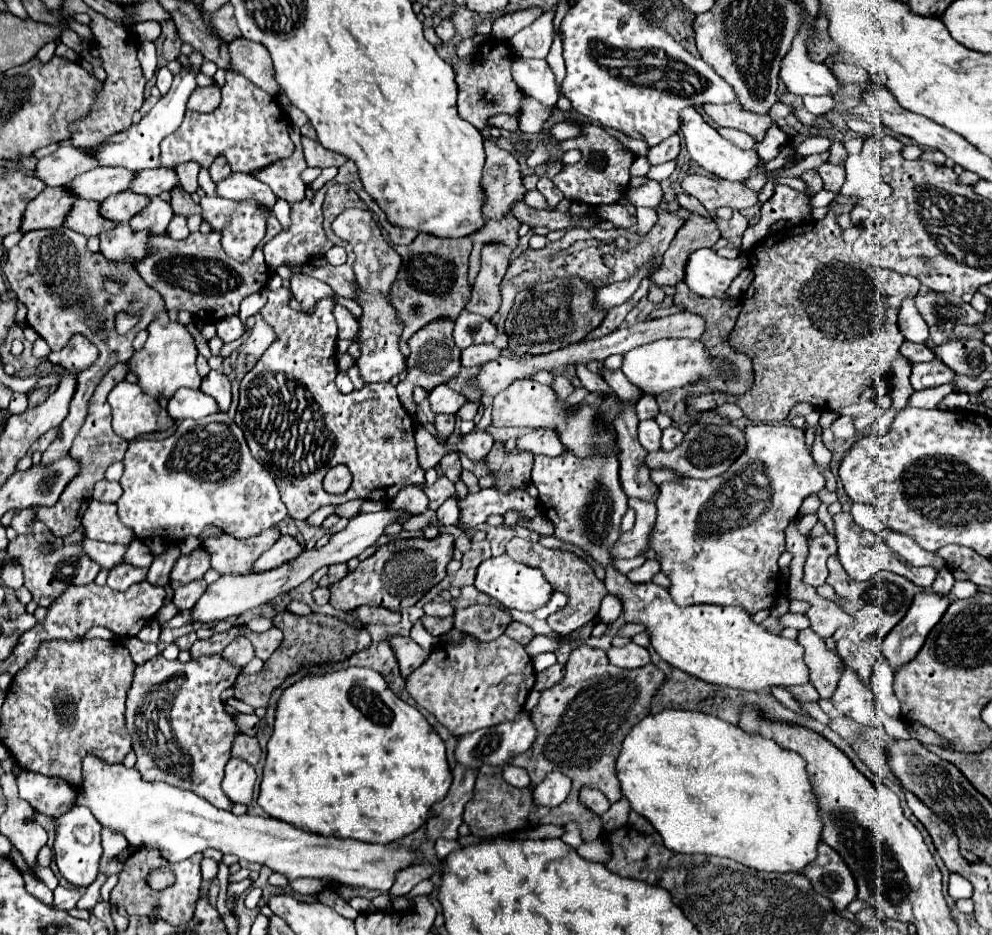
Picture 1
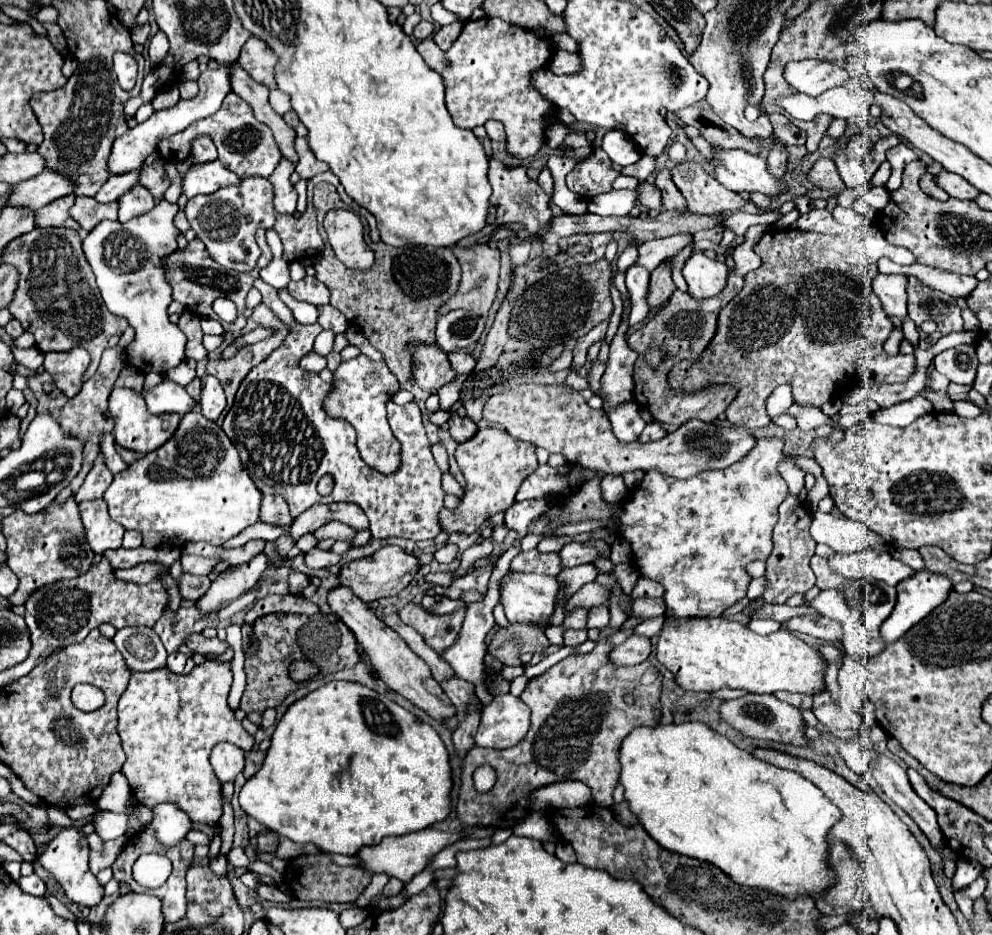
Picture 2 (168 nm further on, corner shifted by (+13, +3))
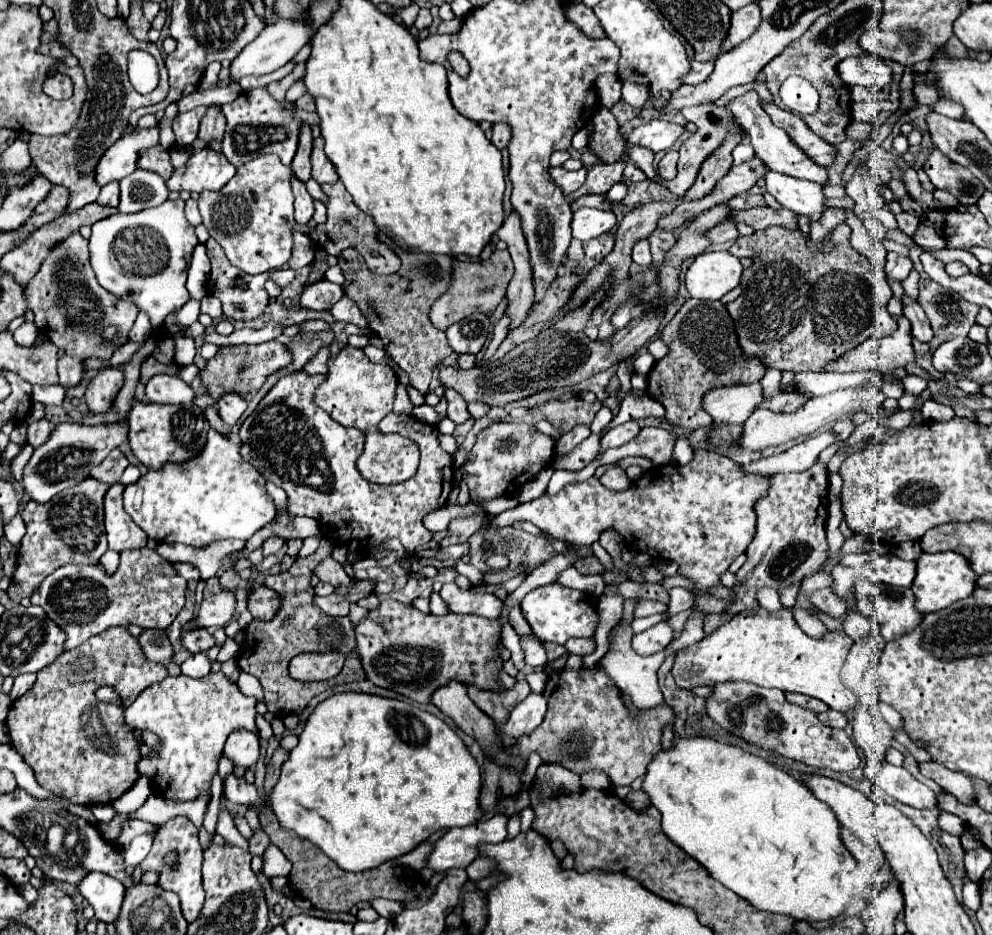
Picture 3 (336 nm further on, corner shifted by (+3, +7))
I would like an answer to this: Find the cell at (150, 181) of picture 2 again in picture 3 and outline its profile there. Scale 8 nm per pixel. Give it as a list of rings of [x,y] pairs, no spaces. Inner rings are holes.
[[[152,147],[152,149],[144,151],[138,159],[138,167],[158,173],[164,179],[170,179],[172,171],[174,171],[174,167],[170,163],[170,151],[164,147]]]

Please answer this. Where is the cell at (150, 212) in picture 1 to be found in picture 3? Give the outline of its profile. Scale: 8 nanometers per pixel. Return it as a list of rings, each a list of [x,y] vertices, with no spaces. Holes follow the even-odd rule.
[[[138,169],[132,175],[120,179],[120,205],[122,213],[138,213],[148,207],[156,207],[168,199],[166,181],[152,173]]]

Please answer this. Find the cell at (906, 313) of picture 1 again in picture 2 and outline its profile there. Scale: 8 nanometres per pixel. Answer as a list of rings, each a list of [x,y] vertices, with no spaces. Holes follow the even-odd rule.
[[[876,275],[874,293],[880,297],[888,317],[906,317],[906,285],[908,277],[904,275]]]

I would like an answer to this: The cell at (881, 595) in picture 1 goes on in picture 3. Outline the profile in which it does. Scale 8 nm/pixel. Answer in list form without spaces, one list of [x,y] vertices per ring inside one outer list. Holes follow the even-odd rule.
[[[856,579],[854,595],[856,595],[858,611],[866,619],[874,619],[880,625],[886,643],[892,641],[892,639],[898,639],[900,635],[910,633],[922,621],[922,613],[918,613],[914,609],[914,595],[906,587],[892,587],[892,585],[884,585],[884,583],[874,585],[874,583],[866,581],[866,579]]]

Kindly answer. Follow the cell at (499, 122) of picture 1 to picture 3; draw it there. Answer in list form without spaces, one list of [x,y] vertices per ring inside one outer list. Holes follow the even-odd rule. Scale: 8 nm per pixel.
[[[496,123],[492,127],[492,143],[498,147],[498,149],[504,149],[512,139],[512,129],[506,125],[506,123]]]

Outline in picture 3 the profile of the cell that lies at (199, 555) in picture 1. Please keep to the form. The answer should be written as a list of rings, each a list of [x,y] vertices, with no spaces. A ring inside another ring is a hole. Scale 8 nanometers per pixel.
[[[266,483],[266,491],[270,493],[270,497],[274,499],[274,505],[276,505],[276,519],[272,523],[268,523],[268,527],[262,527],[260,533],[256,533],[256,537],[252,537],[244,549],[240,551],[234,551],[230,555],[226,555],[222,559],[222,567],[224,569],[226,565],[238,561],[238,559],[246,559],[252,551],[256,551],[264,539],[268,539],[270,535],[278,535],[282,537],[284,541],[290,541],[290,539],[306,539],[306,537],[322,537],[320,535],[320,525],[314,523],[314,519],[308,519],[308,517],[298,517],[298,515],[290,515],[288,513],[288,495],[286,491],[282,491],[280,487],[276,487],[274,483]]]

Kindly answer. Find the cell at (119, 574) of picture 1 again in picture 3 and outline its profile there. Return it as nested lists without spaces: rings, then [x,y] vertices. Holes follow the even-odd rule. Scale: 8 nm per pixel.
[[[176,563],[174,569],[176,569],[178,575],[184,577],[186,581],[190,581],[190,579],[200,579],[200,573],[198,573],[198,569],[196,569],[194,565],[188,565],[188,563]]]

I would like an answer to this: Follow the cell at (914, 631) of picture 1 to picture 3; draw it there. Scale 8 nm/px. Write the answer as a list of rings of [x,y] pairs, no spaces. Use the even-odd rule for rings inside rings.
[[[942,551],[942,553],[922,553],[922,557],[916,561],[918,563],[918,573],[912,583],[912,593],[916,597],[916,609],[926,615],[930,611],[944,609],[952,605],[958,599],[968,597],[974,591],[974,581],[976,575],[970,569],[968,561],[952,551]]]

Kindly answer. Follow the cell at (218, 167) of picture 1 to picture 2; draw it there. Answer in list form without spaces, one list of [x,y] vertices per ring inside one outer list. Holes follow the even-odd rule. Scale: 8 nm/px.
[[[206,135],[196,137],[196,139],[192,141],[190,159],[192,159],[192,163],[206,163],[206,161],[214,161],[214,159],[216,159],[216,147],[214,147],[212,139],[206,137]]]

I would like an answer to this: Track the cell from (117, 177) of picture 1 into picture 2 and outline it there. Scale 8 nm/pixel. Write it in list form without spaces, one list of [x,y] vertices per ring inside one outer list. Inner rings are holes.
[[[42,171],[40,175],[26,179],[24,183],[12,185],[6,205],[36,211],[62,195],[70,195],[72,191],[74,187],[70,187],[70,179],[58,175],[58,171]]]

